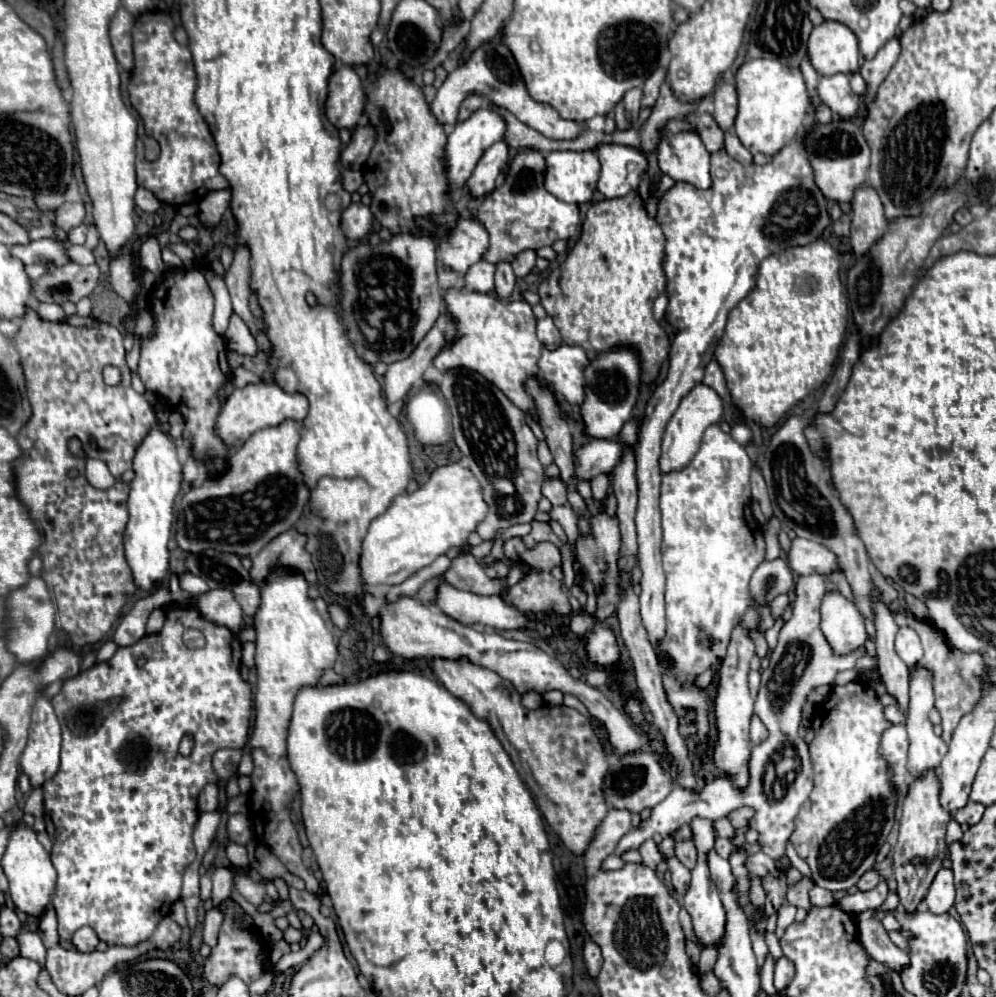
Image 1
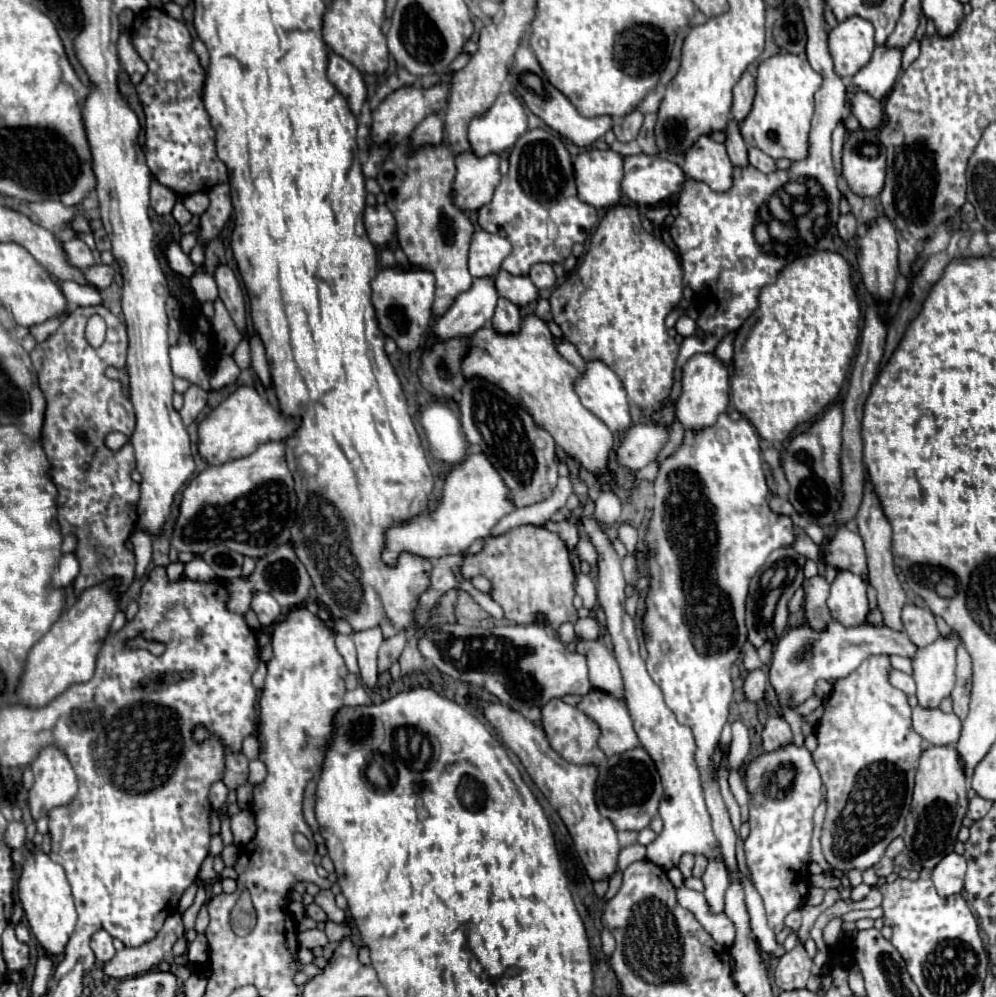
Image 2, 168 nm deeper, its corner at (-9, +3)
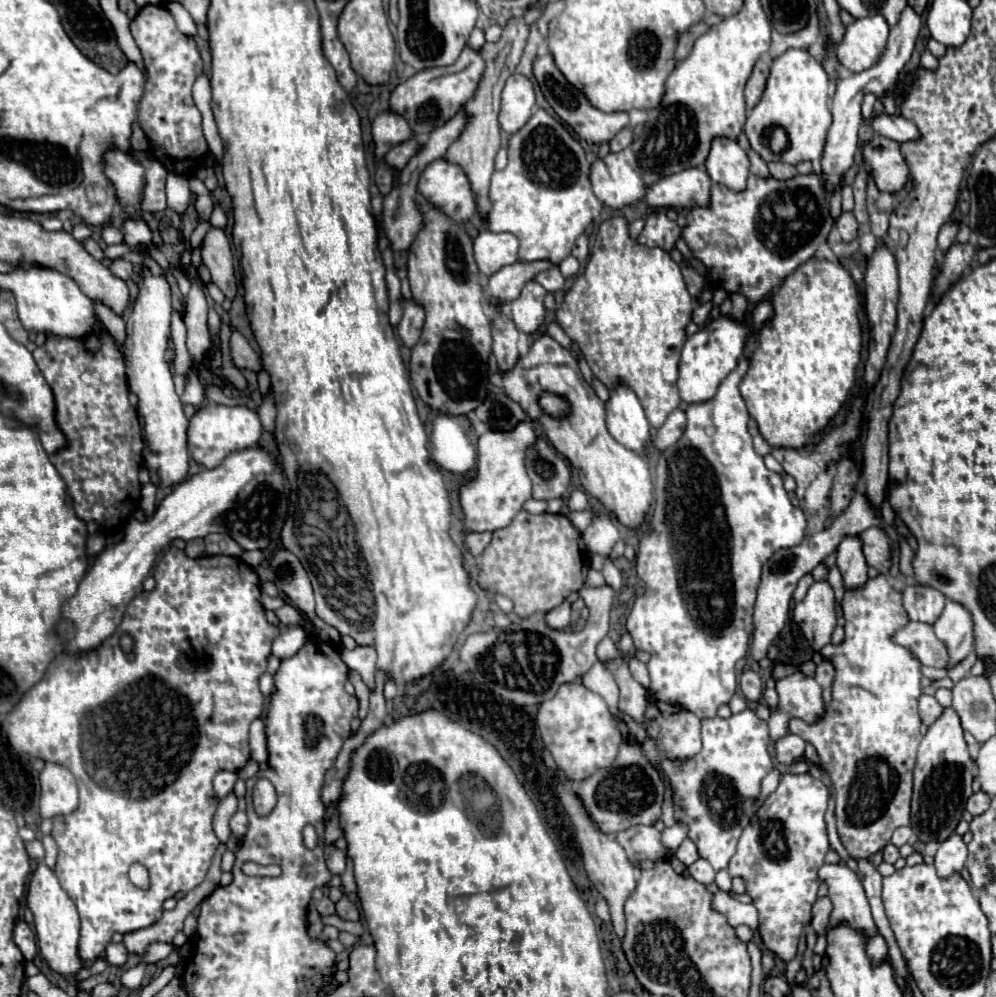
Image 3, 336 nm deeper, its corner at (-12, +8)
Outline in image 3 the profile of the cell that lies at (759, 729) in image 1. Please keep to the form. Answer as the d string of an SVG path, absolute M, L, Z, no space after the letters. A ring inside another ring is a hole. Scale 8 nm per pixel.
M788 732L786 736L778 738L774 742L774 748L776 748L776 758L778 762L782 762L784 766L792 764L798 756L804 754L804 740L798 736L798 734L792 734Z

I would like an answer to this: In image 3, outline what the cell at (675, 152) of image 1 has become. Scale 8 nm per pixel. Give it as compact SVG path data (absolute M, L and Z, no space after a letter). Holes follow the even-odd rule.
M730 138L712 140L712 148L704 166L712 182L724 184L734 192L744 190L746 178L750 174L746 152L738 146L736 140L730 140Z

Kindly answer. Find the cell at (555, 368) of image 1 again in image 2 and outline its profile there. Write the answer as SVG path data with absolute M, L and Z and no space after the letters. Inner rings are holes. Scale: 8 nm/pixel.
M589 361L587 373L577 381L581 403L595 413L613 433L625 433L631 425L631 405L621 379L601 361Z

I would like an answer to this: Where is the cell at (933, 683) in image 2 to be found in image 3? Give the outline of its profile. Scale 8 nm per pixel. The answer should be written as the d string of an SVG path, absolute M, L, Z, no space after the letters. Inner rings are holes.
M948 600L942 616L934 624L934 632L948 650L948 670L960 664L972 652L972 616L962 604Z

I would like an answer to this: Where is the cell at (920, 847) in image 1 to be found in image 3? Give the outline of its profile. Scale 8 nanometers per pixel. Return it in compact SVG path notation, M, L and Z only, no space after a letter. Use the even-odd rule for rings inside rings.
M946 708L944 714L928 728L920 748L914 768L914 796L912 796L912 830L920 842L944 842L954 834L962 812L966 810L966 800L972 796L976 764L970 758L968 746L962 736L960 718L952 708Z

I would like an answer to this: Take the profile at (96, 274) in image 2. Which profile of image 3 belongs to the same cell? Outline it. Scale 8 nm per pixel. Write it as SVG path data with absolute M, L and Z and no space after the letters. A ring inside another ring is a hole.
M114 260L112 266L110 266L110 272L122 280L128 280L130 274L132 274L132 264L130 262L124 262L124 260Z

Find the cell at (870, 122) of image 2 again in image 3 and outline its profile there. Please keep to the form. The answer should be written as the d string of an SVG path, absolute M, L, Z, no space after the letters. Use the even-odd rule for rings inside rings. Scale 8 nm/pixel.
M876 114L870 118L870 126L876 134L882 134L890 140L896 140L896 142L906 142L906 140L916 140L920 138L920 132L916 130L916 126L912 122L908 122L906 118L902 118L900 114Z

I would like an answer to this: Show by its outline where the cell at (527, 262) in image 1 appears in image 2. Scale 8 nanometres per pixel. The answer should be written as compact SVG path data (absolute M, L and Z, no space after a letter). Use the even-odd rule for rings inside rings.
M533 265L529 271L529 279L539 287L539 289L551 289L555 285L555 273L551 265Z

